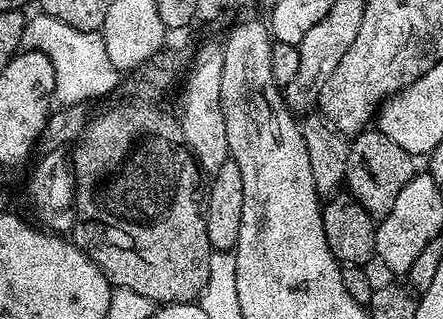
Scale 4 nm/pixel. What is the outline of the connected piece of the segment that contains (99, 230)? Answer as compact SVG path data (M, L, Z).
M115 105L112 109L96 112L94 118L99 120L99 125L95 125L95 129L99 129L99 189L74 189L75 246L91 256L93 263L97 263L97 267L107 276L112 286L137 291L137 295L145 295L145 299L149 299L152 303L194 302L203 292L205 283L209 279L209 259L213 250L209 243L205 212L205 174L195 162L195 156L186 143L178 120L155 105Z

